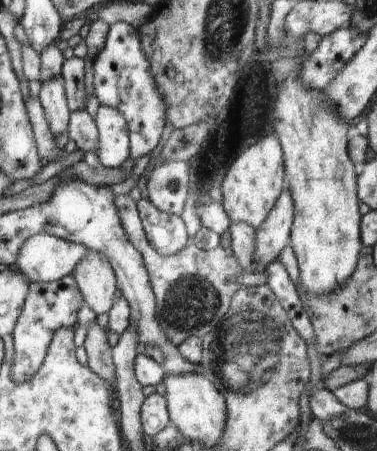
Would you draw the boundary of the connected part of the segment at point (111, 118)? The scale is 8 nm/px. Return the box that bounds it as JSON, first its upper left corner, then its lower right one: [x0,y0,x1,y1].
[94,105,130,168]

